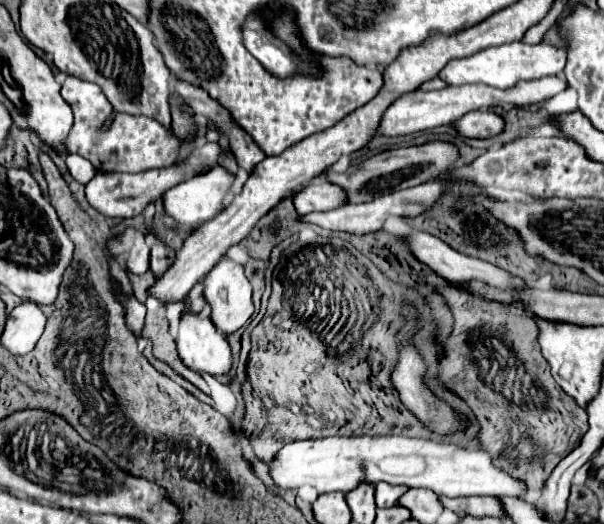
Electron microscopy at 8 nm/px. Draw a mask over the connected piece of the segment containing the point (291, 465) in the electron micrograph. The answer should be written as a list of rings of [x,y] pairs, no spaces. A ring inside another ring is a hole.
[[[334,436],[320,440],[302,440],[286,444],[278,460],[282,466],[272,470],[272,478],[280,488],[300,488],[304,484],[322,492],[348,494],[358,484],[402,484],[408,488],[428,488],[438,496],[522,496],[526,486],[498,470],[490,454],[480,448],[462,448],[440,444],[426,438],[404,436]]]

